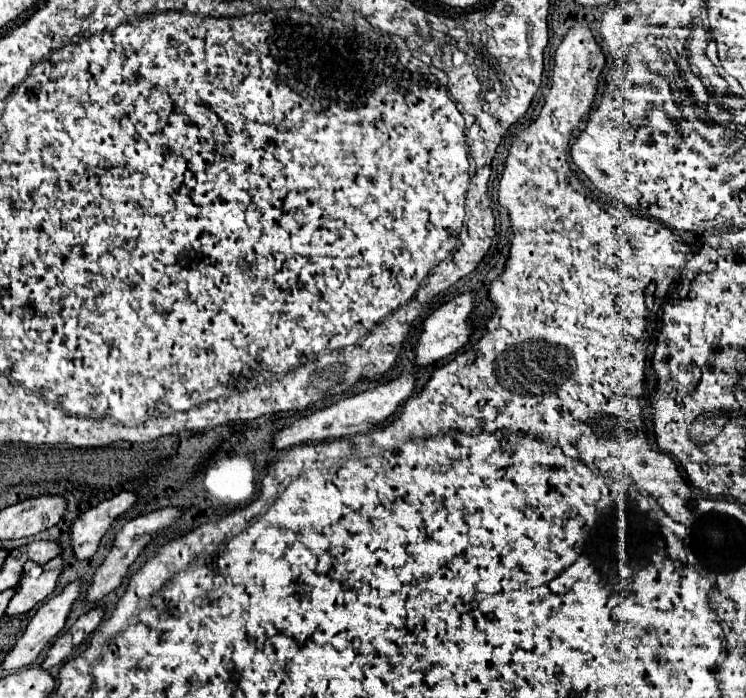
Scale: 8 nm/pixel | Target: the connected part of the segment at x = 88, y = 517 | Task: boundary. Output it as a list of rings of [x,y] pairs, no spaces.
[[[120,492],[114,498],[104,500],[98,506],[80,514],[70,530],[74,554],[80,560],[92,558],[100,546],[102,536],[110,530],[112,522],[124,512],[128,512],[136,502],[138,502],[136,492]]]

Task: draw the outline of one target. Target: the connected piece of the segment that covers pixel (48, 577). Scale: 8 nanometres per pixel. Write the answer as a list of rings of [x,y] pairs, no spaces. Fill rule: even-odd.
[[[56,556],[50,562],[38,566],[34,562],[28,562],[24,566],[24,576],[18,584],[18,594],[10,600],[6,614],[16,616],[32,610],[36,604],[40,604],[48,594],[52,594],[58,576],[64,570],[64,558]]]

